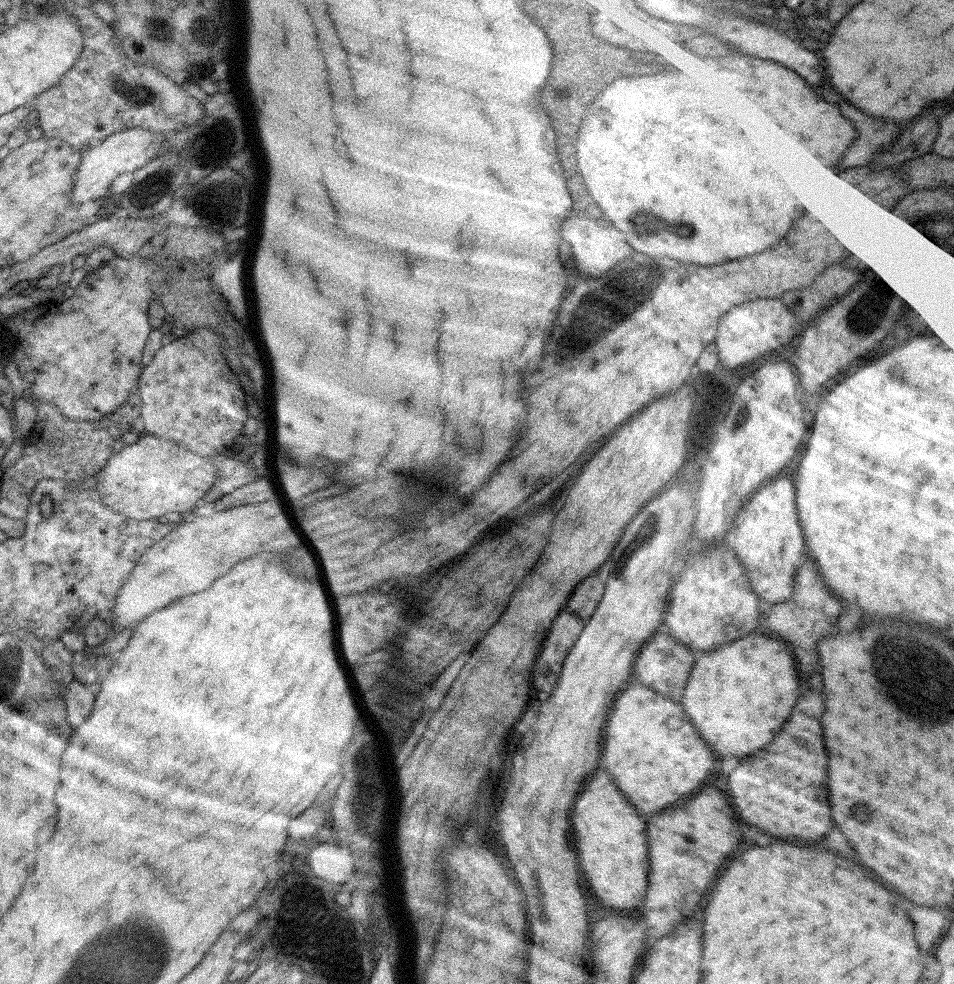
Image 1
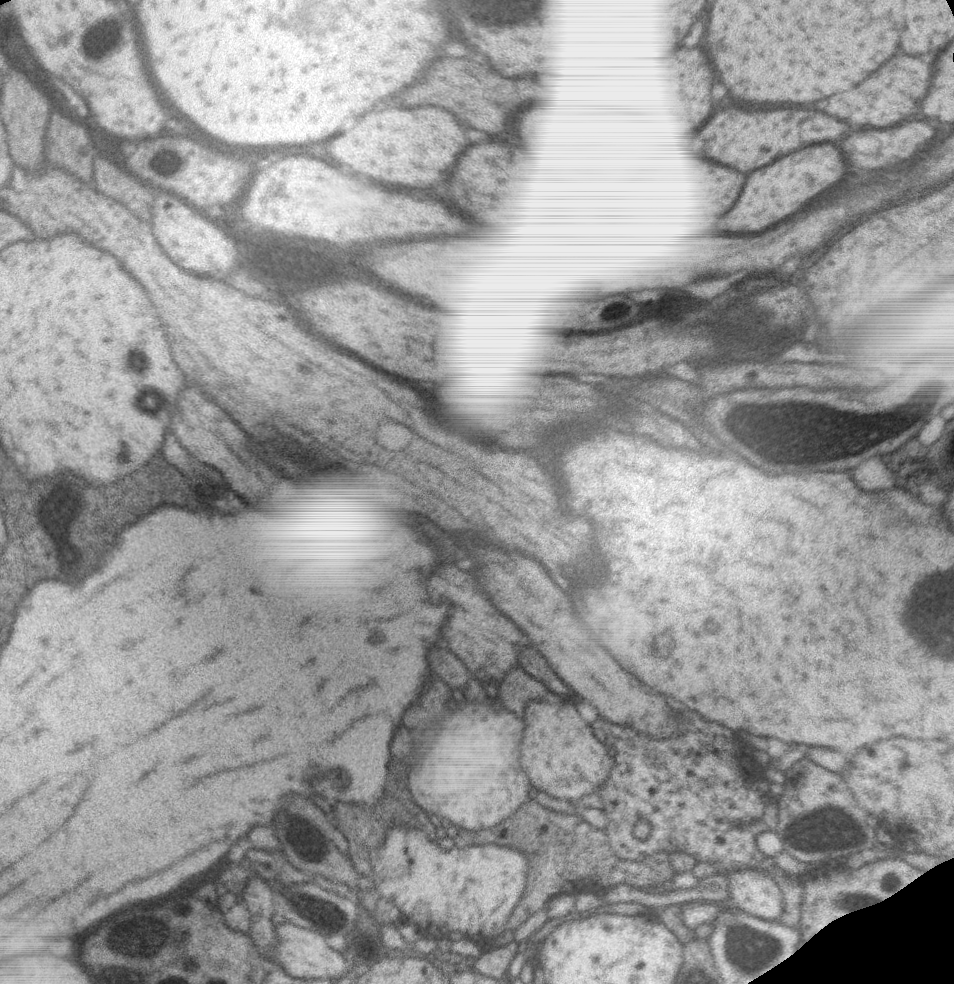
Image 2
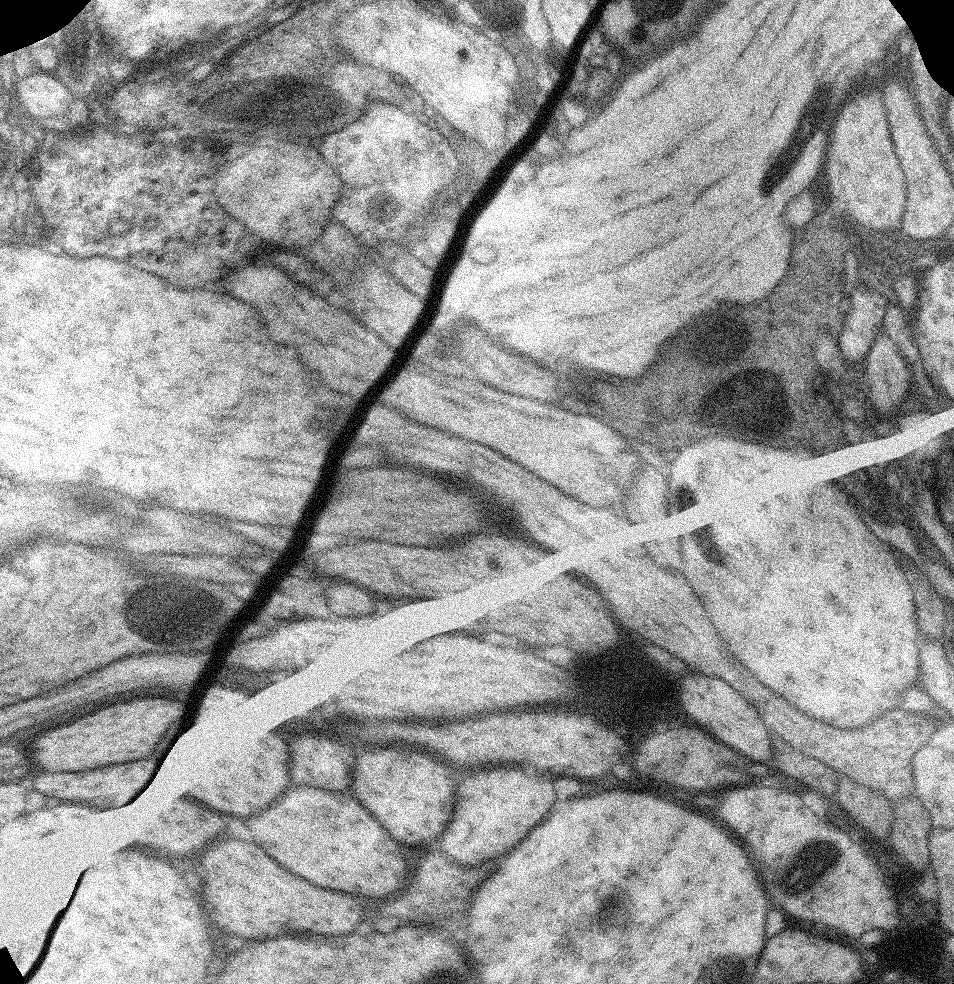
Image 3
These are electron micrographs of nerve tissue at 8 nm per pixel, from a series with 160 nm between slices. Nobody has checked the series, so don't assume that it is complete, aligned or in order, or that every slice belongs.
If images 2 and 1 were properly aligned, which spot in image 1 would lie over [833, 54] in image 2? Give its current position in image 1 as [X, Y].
[733, 976]

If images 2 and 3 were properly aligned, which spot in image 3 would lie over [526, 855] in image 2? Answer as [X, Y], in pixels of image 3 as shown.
[305, 66]

